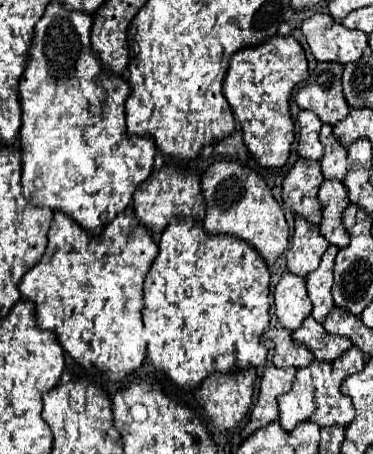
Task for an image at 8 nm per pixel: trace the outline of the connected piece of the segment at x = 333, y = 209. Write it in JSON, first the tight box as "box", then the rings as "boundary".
{"box":[319,180,349,248],"boundary":[[[323,180],[319,188],[319,200],[323,206],[323,220],[319,224],[319,230],[325,236],[325,240],[329,244],[335,244],[337,248],[345,248],[349,244],[349,236],[341,226],[341,214],[349,204],[347,194],[349,192],[345,190],[345,184],[337,180]]]}

